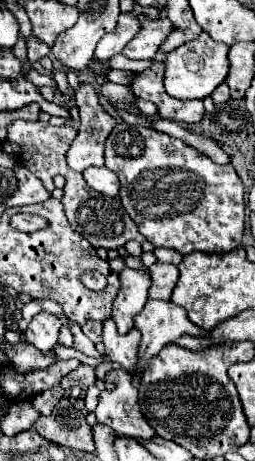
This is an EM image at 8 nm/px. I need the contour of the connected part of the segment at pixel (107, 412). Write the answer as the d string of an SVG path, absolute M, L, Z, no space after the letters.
M115 368L105 376L105 382L111 388L103 390L97 404L97 420L115 430L117 436L151 440L155 438L155 430L149 426L145 416L141 414L137 388L131 384L133 376L127 370Z

